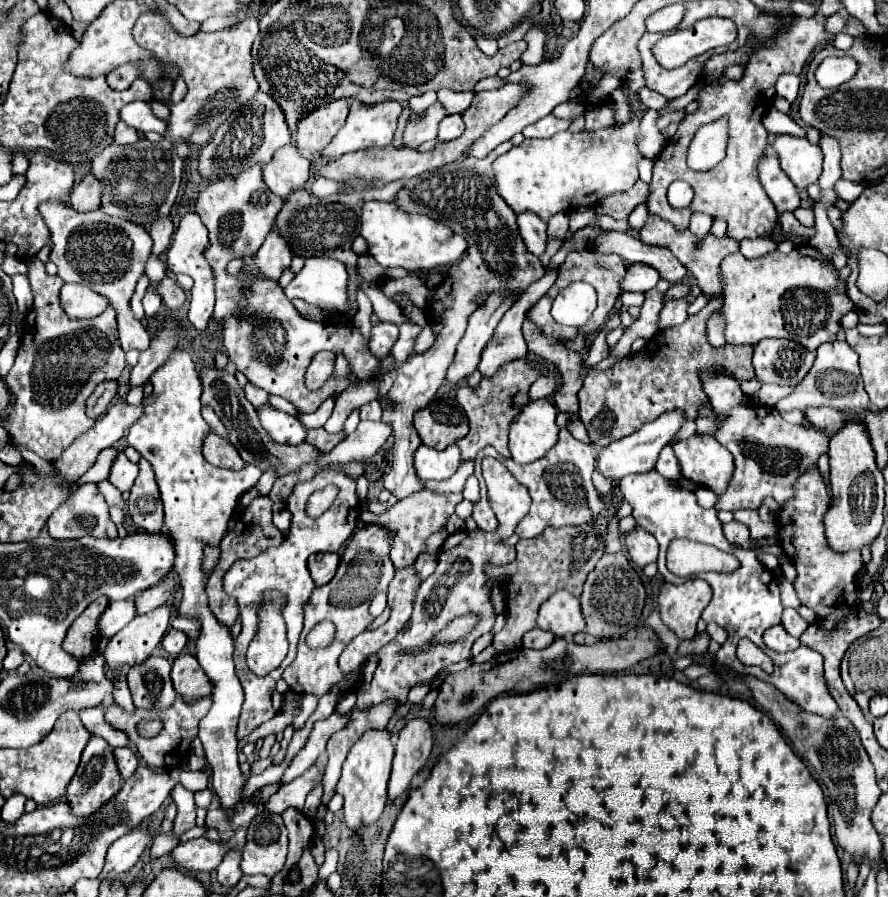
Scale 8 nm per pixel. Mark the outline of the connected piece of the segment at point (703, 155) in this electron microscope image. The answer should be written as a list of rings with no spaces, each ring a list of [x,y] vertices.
[[[720,118],[713,124],[701,126],[689,146],[687,166],[691,170],[715,168],[725,158],[727,141],[728,122],[726,118]]]

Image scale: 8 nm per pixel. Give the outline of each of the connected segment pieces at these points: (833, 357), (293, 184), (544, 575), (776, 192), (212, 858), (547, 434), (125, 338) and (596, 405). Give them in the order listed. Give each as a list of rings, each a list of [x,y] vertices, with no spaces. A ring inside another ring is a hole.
[[[825,342],[817,348],[817,360],[813,364],[813,368],[809,370],[809,374],[803,378],[803,382],[795,388],[793,394],[789,394],[787,398],[779,400],[773,410],[777,412],[787,412],[787,410],[805,410],[807,406],[831,406],[831,408],[867,408],[869,406],[869,398],[867,392],[863,390],[863,380],[861,380],[861,372],[859,372],[859,364],[857,364],[857,354],[853,348],[849,348],[847,342]]]
[[[287,144],[277,150],[269,164],[263,166],[263,180],[273,194],[287,198],[293,190],[305,186],[305,182],[309,180],[309,172],[311,160],[303,156],[297,146]]]
[[[607,516],[591,518],[581,526],[563,526],[563,528],[547,528],[543,534],[531,540],[517,542],[517,558],[505,566],[485,564],[485,576],[489,580],[499,580],[509,602],[509,618],[503,630],[495,634],[492,646],[503,653],[517,650],[521,646],[521,638],[525,632],[537,626],[537,610],[539,606],[557,590],[569,590],[579,596],[585,584],[585,578],[595,568],[595,564],[605,554],[605,538],[607,538]]]
[[[763,154],[759,164],[759,180],[763,188],[767,190],[771,202],[775,204],[777,212],[793,212],[799,208],[799,194],[793,182],[787,178],[787,174],[781,170],[777,156],[767,156]]]
[[[245,826],[237,828],[231,838],[213,842],[209,838],[191,838],[169,852],[169,858],[179,870],[187,870],[193,874],[213,872],[225,858],[229,850],[243,850],[245,846]]]
[[[541,398],[521,406],[509,426],[509,452],[517,464],[531,464],[545,456],[557,442],[557,408]]]
[[[49,200],[39,206],[39,212],[51,230],[51,254],[49,260],[57,264],[59,276],[63,282],[77,282],[83,286],[89,286],[97,294],[105,296],[109,304],[117,310],[117,328],[119,328],[119,340],[123,350],[145,350],[151,342],[149,332],[143,328],[143,324],[133,316],[129,300],[133,296],[137,280],[143,276],[145,262],[151,254],[153,240],[147,234],[147,230],[139,224],[113,218],[103,214],[101,210],[77,214],[69,206],[65,206],[61,200]]]
[[[717,300],[709,302],[697,316],[689,318],[681,326],[671,326],[657,334],[639,354],[629,354],[611,370],[591,370],[587,374],[587,380],[579,390],[579,418],[587,428],[591,444],[601,448],[609,446],[611,442],[637,432],[645,422],[651,422],[665,410],[673,408],[685,410],[687,418],[693,420],[699,404],[707,400],[697,376],[699,368],[711,370],[713,364],[721,364],[739,380],[751,380],[755,376],[751,364],[753,346],[713,348],[707,342],[705,320],[717,306]]]

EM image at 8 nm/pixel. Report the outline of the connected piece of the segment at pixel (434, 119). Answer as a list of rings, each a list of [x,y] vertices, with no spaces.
[[[435,102],[433,106],[427,108],[425,114],[411,118],[405,126],[405,132],[403,132],[405,146],[417,148],[419,144],[423,144],[427,140],[435,140],[437,138],[437,126],[443,120],[443,116],[447,116],[445,108],[439,102]]]

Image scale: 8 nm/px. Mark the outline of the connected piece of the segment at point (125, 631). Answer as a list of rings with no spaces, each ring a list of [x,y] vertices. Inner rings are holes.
[[[165,604],[131,620],[113,636],[113,644],[109,644],[103,654],[111,672],[121,670],[123,666],[133,666],[133,662],[143,662],[157,648],[167,626],[169,608]]]

